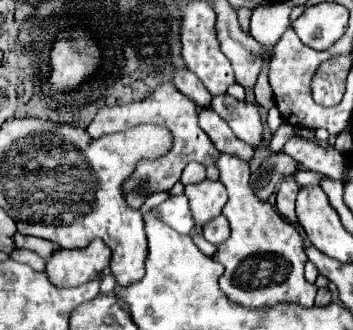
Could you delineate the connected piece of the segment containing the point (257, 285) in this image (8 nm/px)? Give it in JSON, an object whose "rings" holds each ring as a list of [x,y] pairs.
{"rings":[[[221,154],[215,165],[219,169],[219,181],[229,193],[223,215],[231,225],[231,237],[219,245],[217,253],[213,255],[213,259],[225,267],[225,273],[219,281],[225,295],[239,305],[249,305],[251,309],[275,305],[281,301],[313,307],[317,285],[309,283],[303,275],[307,255],[303,251],[299,231],[287,223],[269,203],[257,201],[249,187],[248,163],[239,161],[234,155]]]}

